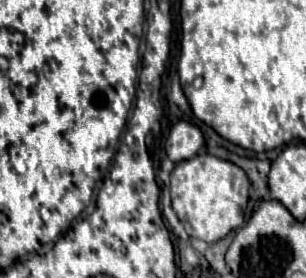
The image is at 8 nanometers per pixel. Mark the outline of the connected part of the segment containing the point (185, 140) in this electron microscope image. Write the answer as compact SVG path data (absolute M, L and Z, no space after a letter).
M177 122L171 128L171 134L165 142L165 150L171 162L193 158L201 150L201 146L203 146L203 134L197 126L189 122Z

